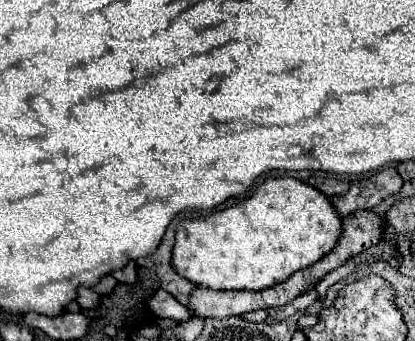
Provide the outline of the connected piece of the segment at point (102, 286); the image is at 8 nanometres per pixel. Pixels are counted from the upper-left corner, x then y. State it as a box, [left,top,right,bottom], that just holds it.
[91,275,117,295]

